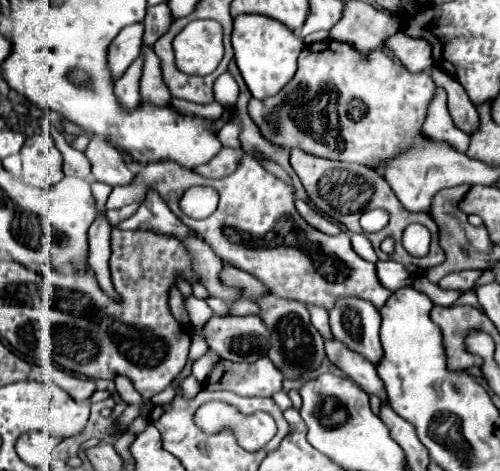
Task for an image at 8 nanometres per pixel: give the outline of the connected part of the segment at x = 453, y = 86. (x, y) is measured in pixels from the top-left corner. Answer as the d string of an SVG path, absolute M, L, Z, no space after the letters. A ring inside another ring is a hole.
M446 77L442 81L442 87L448 93L448 111L452 115L452 121L462 127L462 131L472 133L476 129L478 123L478 115L476 115L476 107L470 101L470 97L466 95L464 87L460 87L460 83L456 79Z

